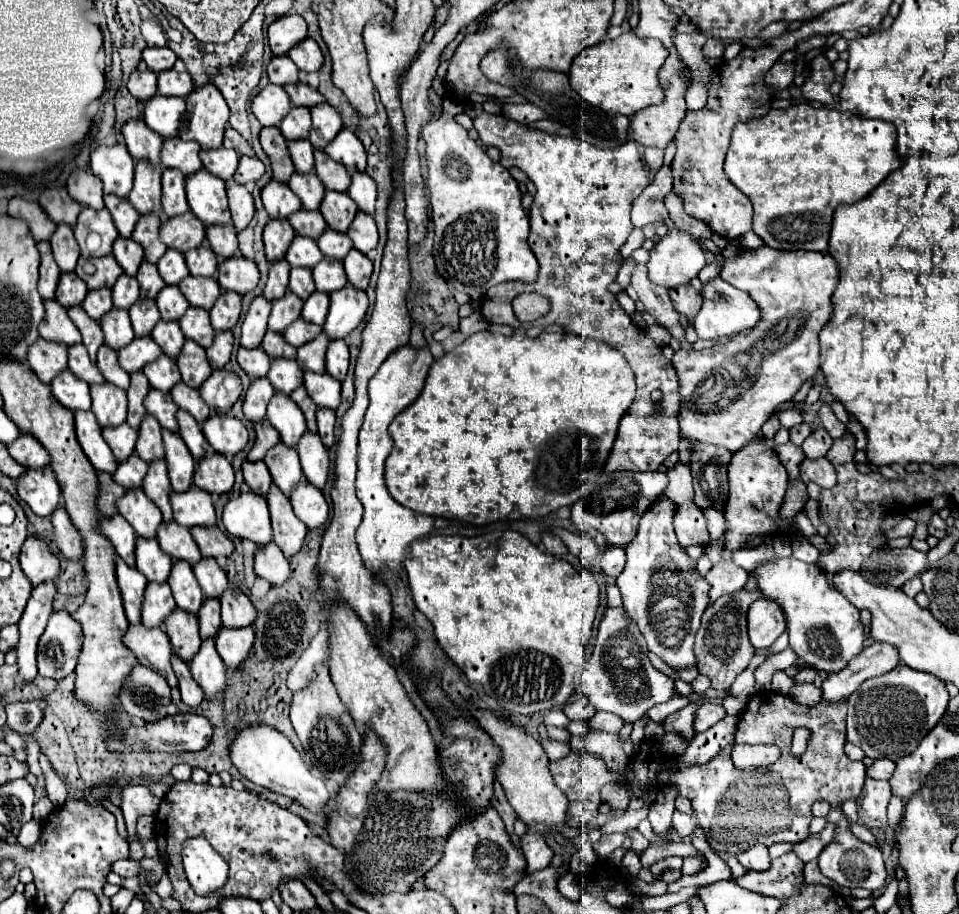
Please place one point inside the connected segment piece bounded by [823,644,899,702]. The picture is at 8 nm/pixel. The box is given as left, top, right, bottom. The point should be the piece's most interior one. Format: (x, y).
(879, 658)

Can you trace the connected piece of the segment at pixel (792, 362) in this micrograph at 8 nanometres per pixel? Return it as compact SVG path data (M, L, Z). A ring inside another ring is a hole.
M763 246L757 250L745 250L743 256L735 262L725 260L725 266L721 268L721 278L749 292L749 296L759 304L763 312L763 320L761 320L763 324L759 324L755 330L735 334L729 344L717 344L705 350L679 348L675 350L671 362L675 372L679 370L679 394L681 394L679 436L687 440L691 446L703 442L703 444L723 446L729 452L737 452L755 438L755 434L775 412L775 408L781 402L791 400L801 388L801 384L813 378L815 372L819 370L819 332L831 320L831 312L833 312L831 294L839 282L839 264L829 252L805 252L805 250L787 252L787 250L775 250ZM797 312L807 314L805 322L799 328L785 326L783 322Z

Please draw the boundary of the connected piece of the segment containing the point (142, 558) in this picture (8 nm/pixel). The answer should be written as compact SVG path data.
M137 538L135 544L135 556L137 556L137 564L135 568L149 580L149 582L165 582L173 560L171 556L165 556L159 548L157 540L143 540Z

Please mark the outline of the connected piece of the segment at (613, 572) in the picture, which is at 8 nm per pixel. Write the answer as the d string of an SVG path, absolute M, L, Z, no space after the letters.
M609 546L603 556L601 556L601 570L611 576L617 578L625 568L625 550L619 546Z

